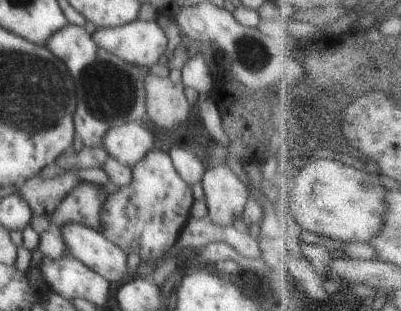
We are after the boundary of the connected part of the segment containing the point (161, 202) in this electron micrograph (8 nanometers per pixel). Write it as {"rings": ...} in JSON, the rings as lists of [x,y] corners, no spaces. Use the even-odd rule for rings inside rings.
{"rings":[[[151,150],[143,161],[138,161],[132,166],[133,179],[131,183],[122,186],[120,191],[112,193],[104,205],[102,219],[104,231],[102,233],[110,239],[117,247],[123,249],[128,255],[130,253],[140,253],[142,261],[152,260],[159,263],[166,255],[168,249],[179,239],[190,218],[190,211],[195,203],[193,197],[193,187],[188,185],[178,171],[174,169],[174,163],[166,151]]]}

